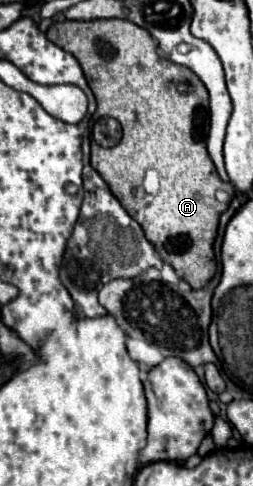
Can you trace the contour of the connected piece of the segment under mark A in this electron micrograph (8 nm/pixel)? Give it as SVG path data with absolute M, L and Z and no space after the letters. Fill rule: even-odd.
M129 20L55 22L47 30L47 38L65 52L73 54L81 64L97 100L95 118L111 116L119 120L123 128L123 138L113 148L101 148L94 140L91 141L91 166L109 184L113 196L117 196L129 216L141 224L147 240L155 246L161 260L171 264L177 276L185 280L193 290L203 288L217 270L213 242L219 228L219 216L229 206L229 202L221 202L217 194L225 192L233 196L235 192L231 184L219 178L217 170L213 168L213 160L207 154L205 140L209 134L209 94L205 84L201 84L199 76L189 68L159 58L159 54L155 54L155 42L149 32ZM149 168L157 170L161 176L161 192L157 194L147 194L143 190L143 176Z

